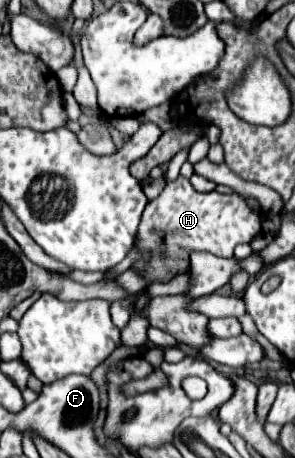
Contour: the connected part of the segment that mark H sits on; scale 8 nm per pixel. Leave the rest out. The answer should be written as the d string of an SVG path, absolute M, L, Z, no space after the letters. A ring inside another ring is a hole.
M178 176L176 180L168 182L166 188L160 192L160 196L150 200L142 212L142 222L138 226L138 234L134 240L140 258L132 264L132 270L136 270L146 280L146 286L154 282L164 284L170 282L176 274L190 270L190 252L198 250L198 252L210 252L214 256L230 258L238 244L250 244L260 232L262 232L262 214L250 208L244 198L240 198L238 194L218 194L218 192L202 194L192 188L188 178Z

